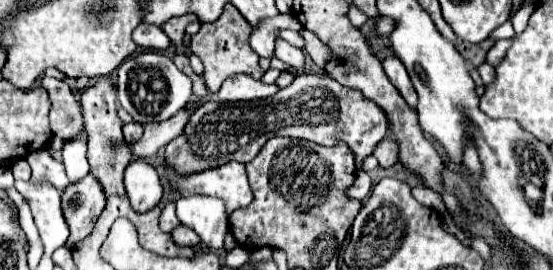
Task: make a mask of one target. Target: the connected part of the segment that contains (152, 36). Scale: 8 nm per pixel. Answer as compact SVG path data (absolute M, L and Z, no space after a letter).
M139 24L133 30L133 42L141 48L149 48L149 50L167 50L171 46L171 40L167 38L167 34L161 28L145 28L145 24Z

